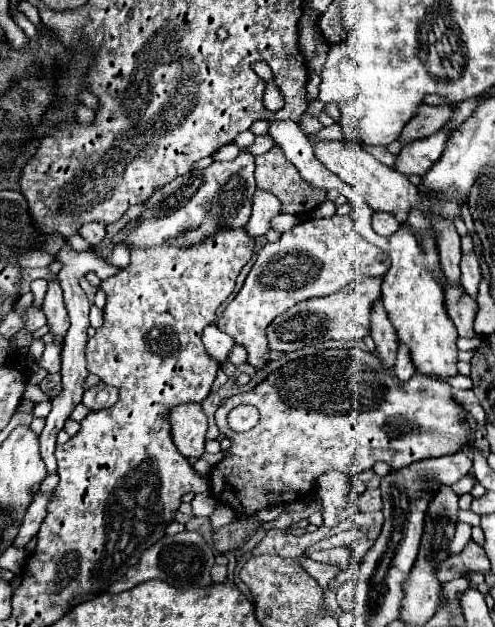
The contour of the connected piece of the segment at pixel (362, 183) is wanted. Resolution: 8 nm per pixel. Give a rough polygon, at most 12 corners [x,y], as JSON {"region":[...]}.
{"region":[[304,111],[298,127],[316,159],[362,193],[374,211],[400,223],[420,191],[348,141],[318,139],[324,129]]}

